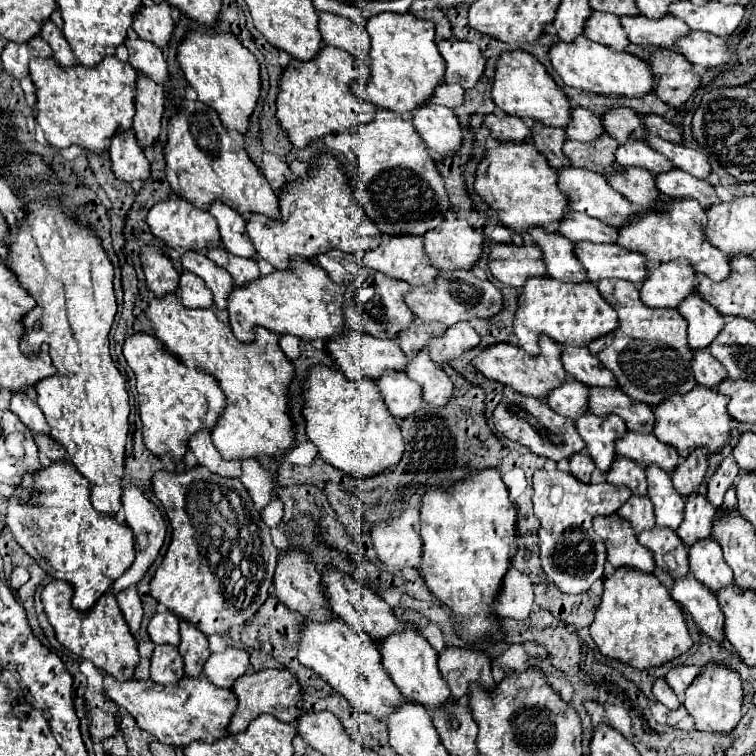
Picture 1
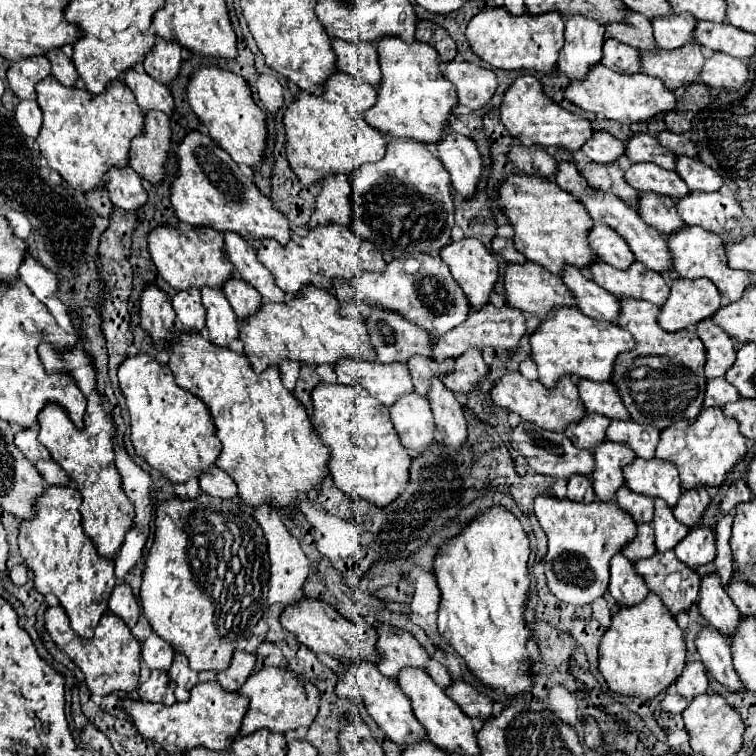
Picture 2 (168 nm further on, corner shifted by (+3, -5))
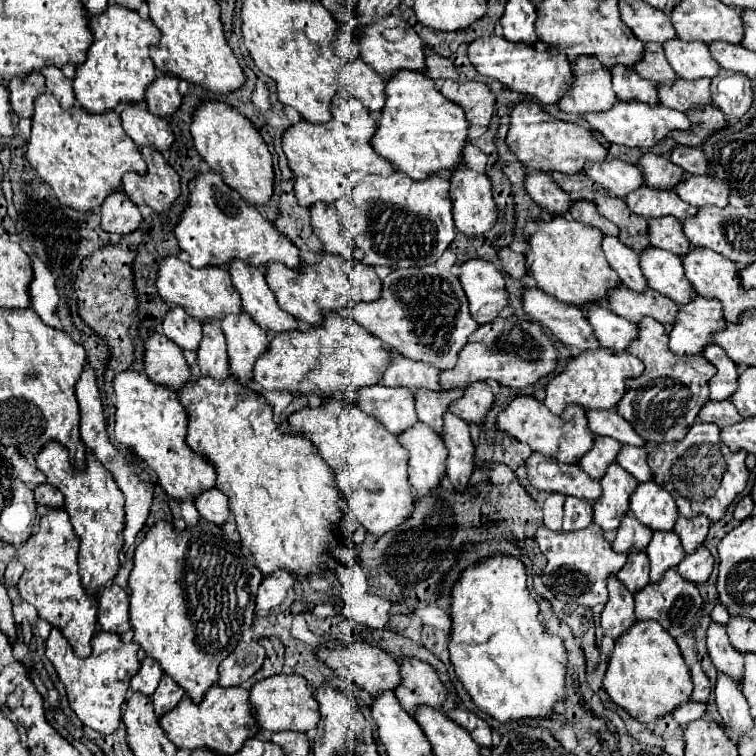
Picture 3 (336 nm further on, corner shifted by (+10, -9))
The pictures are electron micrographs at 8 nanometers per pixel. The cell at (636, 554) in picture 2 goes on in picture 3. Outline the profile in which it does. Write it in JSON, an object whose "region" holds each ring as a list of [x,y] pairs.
{"region":[[[644,551],[640,553],[628,553],[628,561],[624,569],[620,569],[618,579],[628,587],[630,593],[642,589],[650,579],[648,579],[648,555]]]}

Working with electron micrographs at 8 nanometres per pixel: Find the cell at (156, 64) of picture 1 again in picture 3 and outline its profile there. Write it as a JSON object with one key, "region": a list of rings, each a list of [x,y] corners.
{"region":[[[144,101],[140,103],[120,103],[120,117],[124,131],[136,141],[138,147],[150,145],[156,147],[158,151],[170,149],[174,135],[170,131],[168,119],[156,117],[154,113],[148,113],[148,107]]]}

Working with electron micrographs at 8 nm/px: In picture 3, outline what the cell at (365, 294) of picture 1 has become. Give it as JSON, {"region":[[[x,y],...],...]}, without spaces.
{"region":[[[390,351],[390,361],[382,377],[382,385],[390,385],[390,387],[404,385],[412,391],[416,391],[418,387],[438,391],[440,389],[438,375],[440,375],[440,369],[432,365],[424,365],[424,361],[412,361],[408,357],[398,357],[398,353]]]}

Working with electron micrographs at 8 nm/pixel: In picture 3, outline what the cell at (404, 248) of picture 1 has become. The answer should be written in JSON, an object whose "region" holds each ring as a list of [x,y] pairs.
{"region":[[[436,265],[394,269],[384,279],[380,299],[360,301],[340,309],[340,313],[350,315],[350,319],[400,355],[432,363],[440,371],[456,365],[458,351],[464,347],[468,335],[478,329],[478,323],[468,313],[468,301],[464,289],[460,291],[458,277],[440,275]]]}

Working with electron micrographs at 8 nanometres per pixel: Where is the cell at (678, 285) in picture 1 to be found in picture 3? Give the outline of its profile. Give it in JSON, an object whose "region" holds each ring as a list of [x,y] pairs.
{"region":[[[694,295],[688,305],[680,305],[676,325],[670,325],[668,347],[678,355],[696,355],[710,343],[710,333],[726,325],[722,305],[716,299]]]}

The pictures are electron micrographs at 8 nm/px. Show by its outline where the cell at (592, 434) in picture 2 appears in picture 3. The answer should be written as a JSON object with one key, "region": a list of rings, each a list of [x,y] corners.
{"region":[[[594,437],[592,449],[584,453],[584,457],[578,461],[578,465],[592,477],[600,479],[606,471],[606,467],[616,461],[616,453],[620,449],[618,441],[612,441],[612,437]]]}

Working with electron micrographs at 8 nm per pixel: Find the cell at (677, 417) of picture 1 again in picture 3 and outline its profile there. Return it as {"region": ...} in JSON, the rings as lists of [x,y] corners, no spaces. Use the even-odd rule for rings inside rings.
{"region":[[[698,421],[686,433],[684,439],[676,443],[656,445],[648,453],[648,465],[654,473],[654,481],[672,493],[672,497],[676,499],[678,511],[684,517],[694,517],[702,513],[710,521],[718,521],[722,519],[726,507],[734,501],[734,497],[746,487],[746,481],[748,481],[748,469],[744,465],[746,453],[744,451],[732,453],[726,445],[720,443],[718,433],[720,433],[718,425]],[[712,479],[714,479],[714,497],[704,497],[704,489],[710,489]]]}

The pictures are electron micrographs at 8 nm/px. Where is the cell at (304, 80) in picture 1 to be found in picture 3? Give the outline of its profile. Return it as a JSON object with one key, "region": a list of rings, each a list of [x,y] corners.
{"region":[[[336,95],[332,99],[330,113],[332,119],[328,123],[310,123],[300,119],[300,123],[290,125],[282,135],[288,167],[296,177],[296,199],[306,207],[314,205],[316,201],[334,203],[348,195],[368,173],[390,175],[394,169],[390,161],[384,161],[384,157],[372,149],[370,139],[374,135],[376,119],[372,119],[372,113],[364,109],[360,101],[354,97]]]}

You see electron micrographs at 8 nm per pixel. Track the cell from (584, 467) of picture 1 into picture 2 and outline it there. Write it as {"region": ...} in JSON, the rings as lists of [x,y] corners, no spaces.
{"region":[[[571,477],[567,489],[569,489],[567,499],[571,499],[571,501],[579,501],[579,503],[593,503],[595,501],[593,485],[591,485],[591,479],[587,479],[587,477]]]}

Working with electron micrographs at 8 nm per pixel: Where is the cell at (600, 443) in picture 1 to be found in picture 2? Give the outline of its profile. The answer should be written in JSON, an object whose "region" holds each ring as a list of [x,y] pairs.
{"region":[[[605,441],[599,449],[595,449],[593,455],[595,455],[595,473],[591,475],[591,479],[595,495],[599,501],[613,503],[617,489],[625,485],[623,467],[633,463],[635,453],[631,453],[631,449],[627,449],[625,445]]]}

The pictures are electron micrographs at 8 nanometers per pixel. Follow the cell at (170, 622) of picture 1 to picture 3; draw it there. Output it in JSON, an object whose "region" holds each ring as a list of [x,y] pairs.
{"region":[[[144,657],[140,661],[140,669],[138,673],[132,677],[130,687],[134,691],[140,691],[144,695],[152,695],[154,689],[158,687],[158,681],[162,677],[162,669],[160,665],[156,665],[156,661],[152,661],[152,657]]]}

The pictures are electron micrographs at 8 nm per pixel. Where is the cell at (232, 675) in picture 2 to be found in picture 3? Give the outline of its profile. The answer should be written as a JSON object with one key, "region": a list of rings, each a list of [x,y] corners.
{"region":[[[240,641],[238,647],[218,667],[220,687],[228,689],[228,687],[242,685],[248,677],[252,677],[262,667],[264,657],[266,657],[266,653],[264,653],[264,647],[260,643]]]}

